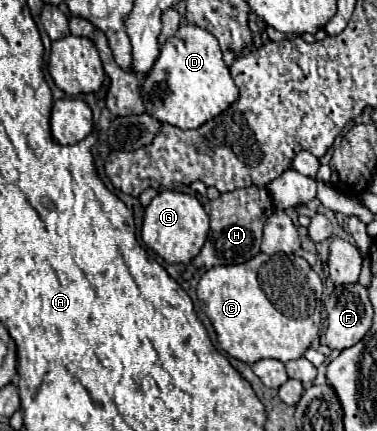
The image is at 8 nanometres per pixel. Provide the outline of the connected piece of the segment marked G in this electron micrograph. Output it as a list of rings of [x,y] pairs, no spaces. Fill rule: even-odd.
[[[159,191],[145,207],[141,239],[143,243],[161,255],[167,263],[189,263],[205,243],[209,233],[209,217],[195,195],[179,191]]]

